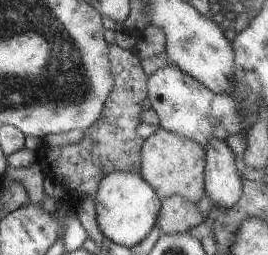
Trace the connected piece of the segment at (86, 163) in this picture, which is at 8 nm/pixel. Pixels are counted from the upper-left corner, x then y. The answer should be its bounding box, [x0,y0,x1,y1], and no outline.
[46,44,149,199]

